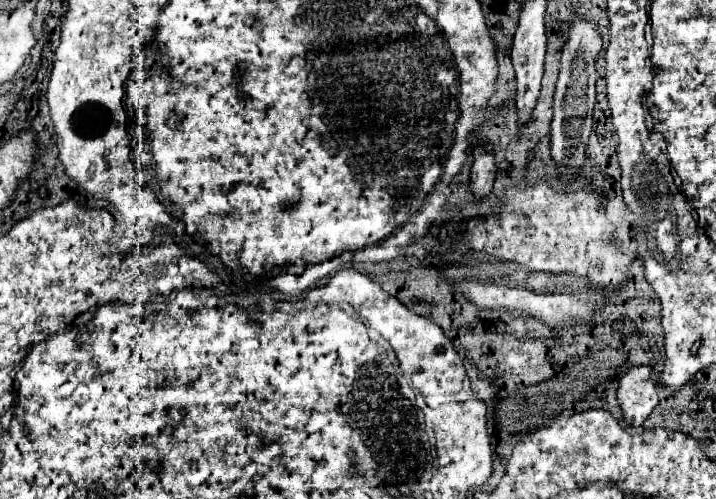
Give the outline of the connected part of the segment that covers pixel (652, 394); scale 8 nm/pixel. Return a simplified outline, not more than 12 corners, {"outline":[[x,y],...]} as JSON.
{"outline":[[650,366],[630,368],[616,398],[628,426],[658,404]]}

